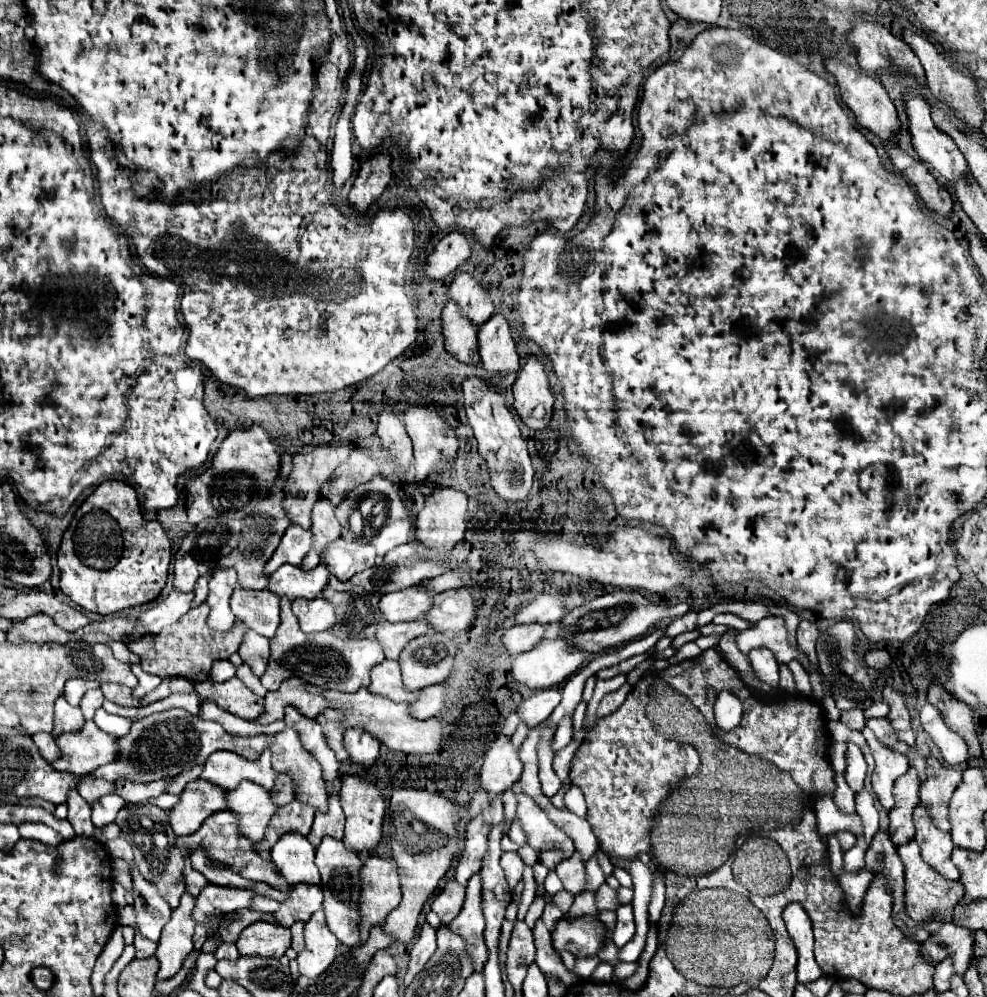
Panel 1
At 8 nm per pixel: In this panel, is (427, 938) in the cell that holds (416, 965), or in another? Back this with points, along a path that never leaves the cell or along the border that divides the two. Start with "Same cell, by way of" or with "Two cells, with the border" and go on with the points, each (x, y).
Same cell, by way of (415, 960)

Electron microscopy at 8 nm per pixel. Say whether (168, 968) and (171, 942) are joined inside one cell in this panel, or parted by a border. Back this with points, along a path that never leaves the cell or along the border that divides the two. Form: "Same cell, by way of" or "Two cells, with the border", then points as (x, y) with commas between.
Same cell, by way of (167, 955)

